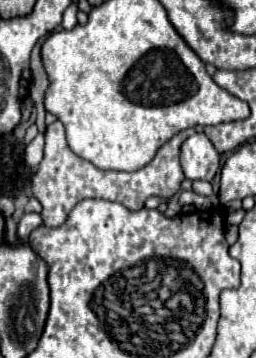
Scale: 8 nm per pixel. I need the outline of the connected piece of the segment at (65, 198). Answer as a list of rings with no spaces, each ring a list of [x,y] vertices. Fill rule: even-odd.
[[[53,121],[45,129],[45,155],[43,155],[43,161],[39,163],[39,169],[35,173],[35,183],[33,183],[35,197],[43,205],[43,213],[41,213],[43,223],[47,227],[63,225],[67,221],[67,215],[71,213],[71,209],[83,199],[115,201],[115,203],[125,205],[131,211],[137,211],[137,209],[143,209],[143,205],[149,197],[169,199],[169,197],[177,195],[181,181],[185,179],[181,163],[179,163],[179,147],[181,147],[183,139],[187,139],[187,135],[191,135],[191,133],[193,133],[193,129],[177,133],[173,139],[169,139],[165,145],[161,145],[159,151],[155,153],[153,161],[139,171],[131,171],[131,173],[103,171],[103,169],[97,169],[93,163],[77,157],[69,149],[63,123]]]

